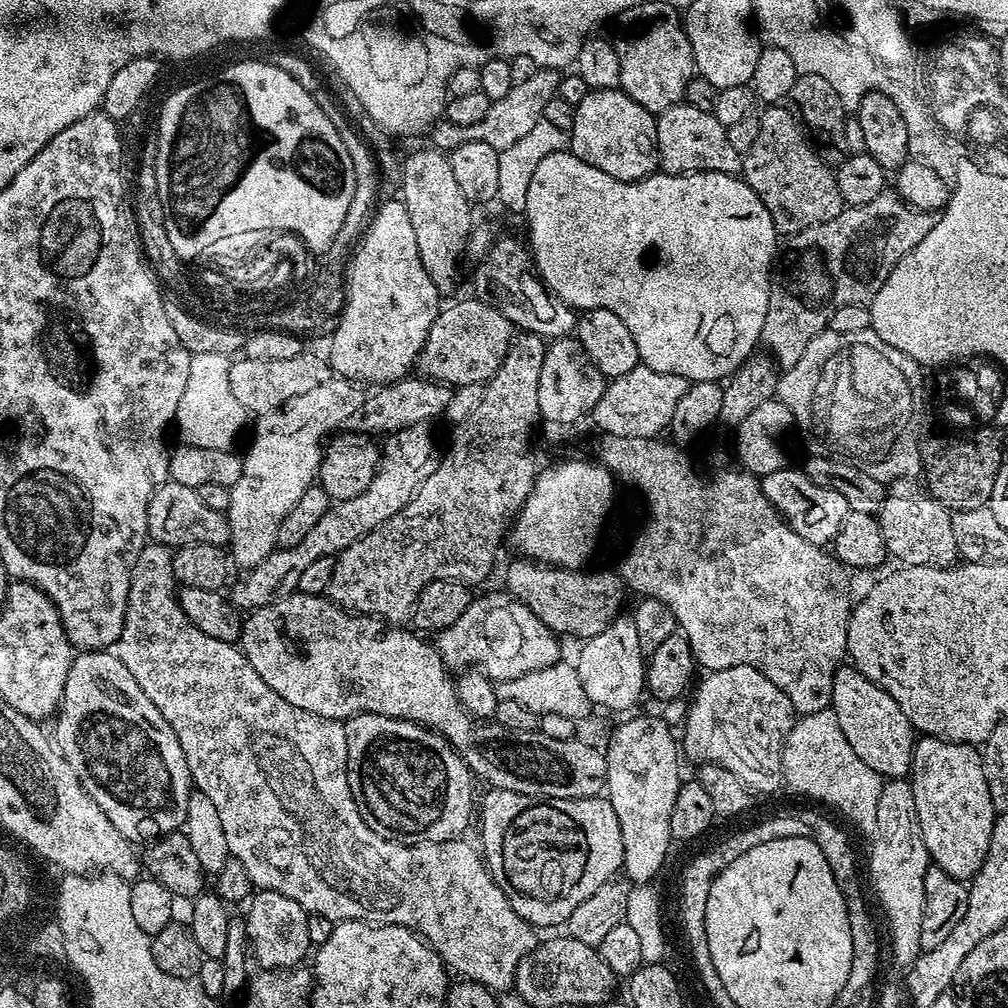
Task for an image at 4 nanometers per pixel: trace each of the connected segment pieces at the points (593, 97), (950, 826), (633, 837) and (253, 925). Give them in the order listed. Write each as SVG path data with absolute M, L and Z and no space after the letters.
M593 88L585 91L580 101L575 101L573 128L570 133L570 151L582 162L594 166L594 170L602 170L615 180L644 180L657 171L660 155L656 145L656 116L647 112L634 98L630 98L620 88Z
M921 735L912 747L910 783L914 790L914 807L918 810L918 822L922 826L922 838L931 863L946 870L954 878L971 881L984 864L990 846L990 834L998 815L990 798L990 786L986 786L986 774L981 753L971 744L955 744L942 738Z
M629 715L629 720L624 720L612 732L612 737L608 740L608 748L606 747L606 759L608 762L608 782L606 785L606 798L610 802L610 806L614 806L614 814L618 818L618 826L622 834L622 846L624 847L624 862L622 865L623 875L628 875L630 879L636 880L632 882L652 882L656 875L660 872L660 867L664 864L664 859L668 856L668 844L673 843L670 834L670 810L674 810L674 798L678 798L678 790L682 783L680 777L680 760L681 753L678 751L678 740L672 737L672 732L668 729L668 724L664 720L659 720L656 716L634 716Z
M260 890L251 897L247 908L250 952L258 958L261 969L291 970L305 963L304 955L310 952L310 934L306 934L309 913L303 906L294 898L286 898L286 894Z

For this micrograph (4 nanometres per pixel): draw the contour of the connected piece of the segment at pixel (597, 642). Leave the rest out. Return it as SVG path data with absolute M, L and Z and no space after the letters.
M621 614L606 630L586 640L575 659L582 688L595 707L620 712L630 709L645 693L646 656L641 650L637 627L629 615Z

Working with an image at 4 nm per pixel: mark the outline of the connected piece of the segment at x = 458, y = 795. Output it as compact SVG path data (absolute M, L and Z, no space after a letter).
M359 712L348 717L344 729L352 797L356 799L362 818L375 832L404 842L425 844L441 844L444 840L455 840L465 835L468 823L474 820L474 777L467 762L452 749L452 743L445 736L425 728L423 724L373 712Z

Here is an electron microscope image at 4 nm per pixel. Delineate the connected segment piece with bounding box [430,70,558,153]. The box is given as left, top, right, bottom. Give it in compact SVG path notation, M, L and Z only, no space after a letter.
M552 70L533 71L532 76L526 78L526 82L513 84L510 94L506 94L506 98L493 100L490 110L486 110L486 118L482 118L482 122L478 122L474 126L463 128L462 126L454 126L449 120L441 119L430 129L431 147L451 150L466 143L467 140L481 140L486 146L492 146L496 152L500 153L508 147L514 146L516 142L525 138L526 134L534 129L534 126L542 124L546 104L558 92L556 90L556 76L557 73Z

